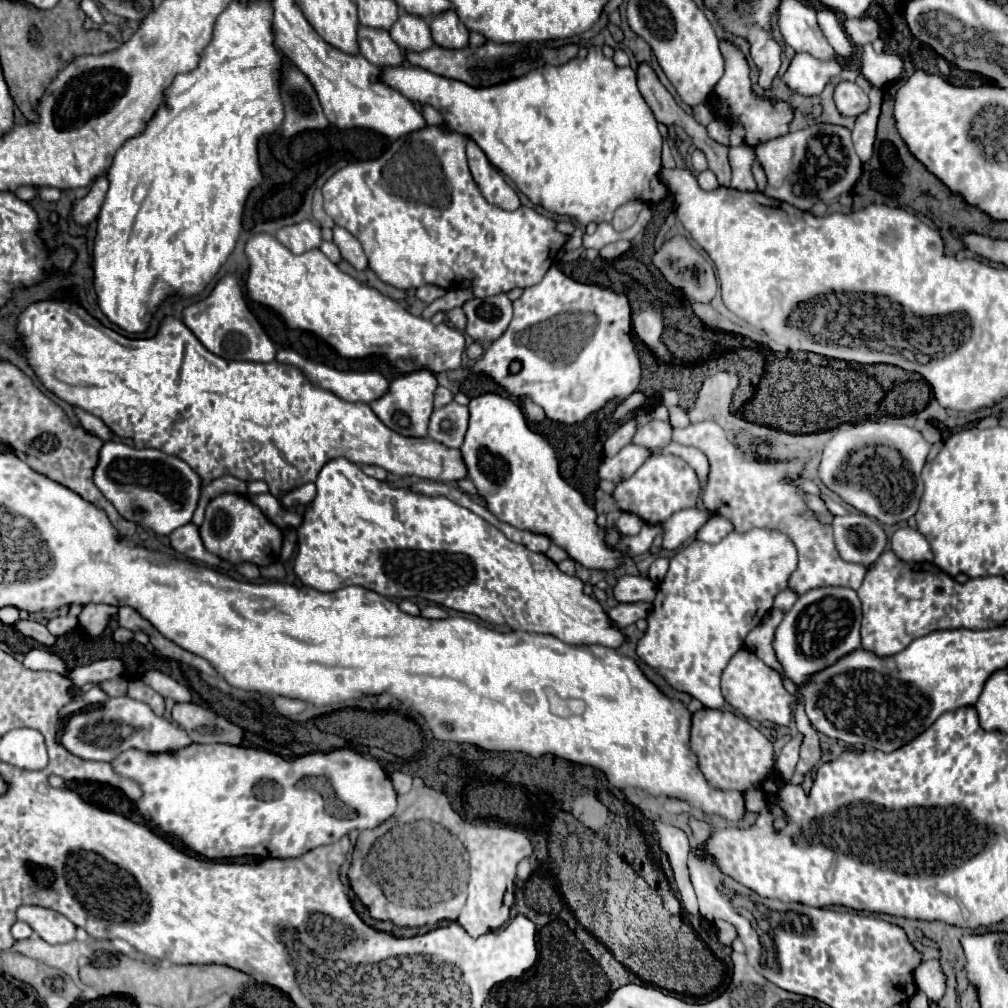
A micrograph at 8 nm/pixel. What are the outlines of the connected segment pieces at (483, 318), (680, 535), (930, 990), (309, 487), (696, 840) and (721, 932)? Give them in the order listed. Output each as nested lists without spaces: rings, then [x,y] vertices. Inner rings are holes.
[[[506,294],[490,298],[472,298],[462,306],[466,314],[466,334],[476,342],[500,338],[512,320],[512,302]]]
[[[698,506],[674,512],[666,522],[662,522],[662,530],[664,530],[662,546],[668,552],[680,548],[682,544],[686,544],[696,536],[696,532],[704,526],[706,520],[708,520],[708,512]]]
[[[926,960],[916,966],[914,981],[919,990],[926,992],[932,1002],[936,1002],[946,988],[946,978],[940,970],[938,960]]]
[[[309,482],[300,486],[300,488],[296,488],[296,490],[292,490],[292,492],[288,492],[282,498],[282,504],[284,504],[284,508],[292,508],[292,506],[298,506],[298,504],[306,506],[314,500],[314,496],[316,496],[316,484]]]
[[[690,820],[690,828],[692,828],[692,834],[690,834],[690,840],[692,840],[692,844],[700,844],[700,842],[704,842],[708,836],[710,836],[710,832],[712,832],[712,828],[706,824],[706,822],[700,822],[700,820]]]
[[[718,920],[718,922],[716,922],[716,928],[718,928],[718,940],[720,940],[722,944],[730,946],[732,940],[736,938],[736,928],[734,928],[730,922],[726,922],[726,920]]]

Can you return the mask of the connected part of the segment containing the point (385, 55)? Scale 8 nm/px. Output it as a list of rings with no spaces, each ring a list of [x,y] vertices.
[[[358,26],[358,54],[376,66],[400,64],[404,60],[402,50],[390,40],[386,30],[366,26]]]

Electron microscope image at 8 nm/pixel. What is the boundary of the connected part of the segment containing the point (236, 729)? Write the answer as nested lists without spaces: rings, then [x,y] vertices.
[[[176,704],[172,718],[180,728],[188,732],[192,742],[240,746],[244,740],[244,730],[240,726],[198,704]]]

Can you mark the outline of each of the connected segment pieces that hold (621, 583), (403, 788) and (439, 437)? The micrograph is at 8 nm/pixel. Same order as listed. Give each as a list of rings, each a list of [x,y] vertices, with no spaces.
[[[622,576],[614,588],[618,602],[652,602],[656,584],[646,576]]]
[[[392,772],[390,780],[392,780],[396,794],[406,794],[412,788],[412,776],[408,776],[404,772]]]
[[[450,402],[432,412],[428,422],[428,436],[450,448],[460,448],[468,424],[468,408]]]

